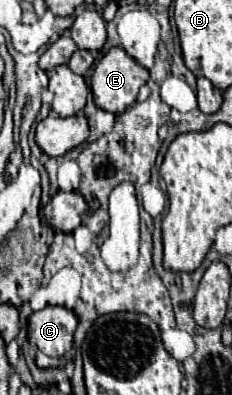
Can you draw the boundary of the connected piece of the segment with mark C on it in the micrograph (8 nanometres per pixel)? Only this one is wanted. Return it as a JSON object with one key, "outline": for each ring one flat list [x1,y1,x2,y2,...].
{"outline":[[46,306,28,318,28,342,36,350,38,368,62,368,66,366,66,352,72,348,72,336,78,326,78,318,64,306]]}

